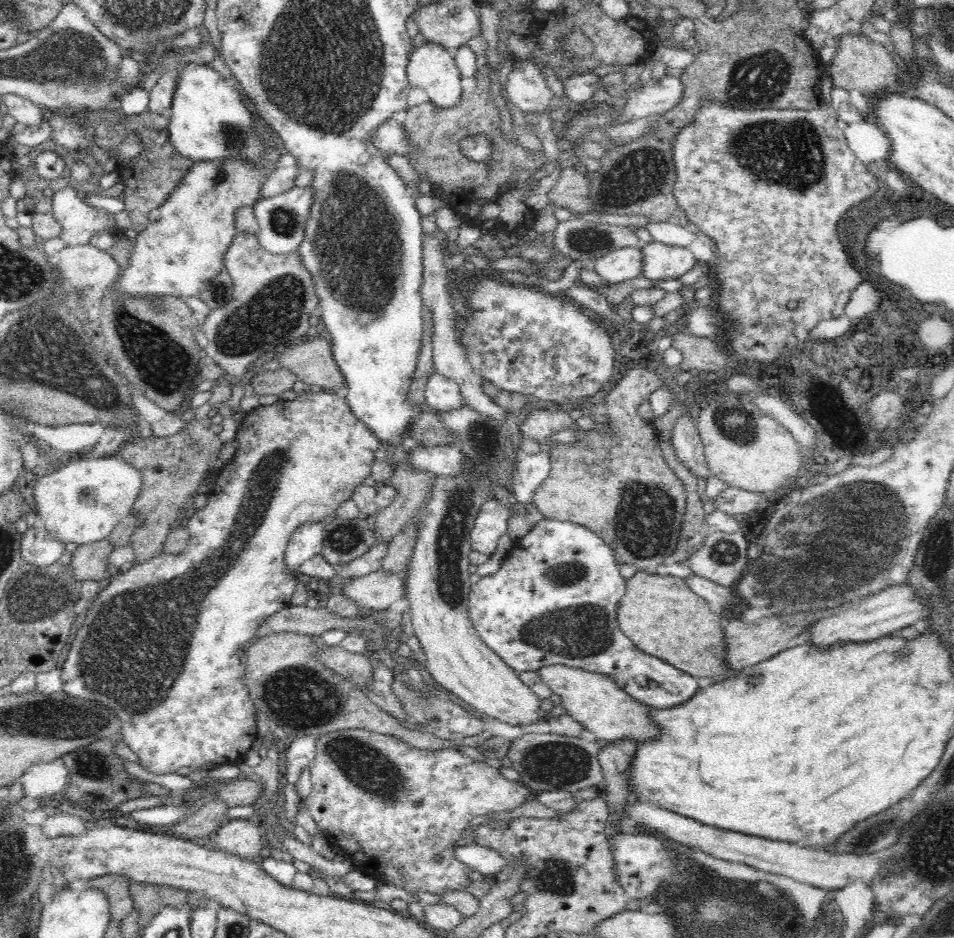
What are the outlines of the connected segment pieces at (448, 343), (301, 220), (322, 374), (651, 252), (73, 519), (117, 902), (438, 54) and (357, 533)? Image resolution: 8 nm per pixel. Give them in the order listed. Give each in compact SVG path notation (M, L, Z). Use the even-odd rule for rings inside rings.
M423 235L423 281L421 286L423 312L432 314L432 344L433 344L433 368L436 372L454 380L459 384L460 393L466 403L479 414L503 422L507 422L506 410L492 401L489 395L482 391L482 378L476 374L474 367L468 361L466 347L460 343L460 316L456 313L452 304L452 298L448 291L448 268L446 261L448 253L442 251L440 240L433 235Z
M309 185L294 186L277 196L261 198L253 205L255 219L259 224L256 235L260 246L272 254L288 254L297 251L305 235L305 226L306 221L310 218L311 205L316 202L316 198L318 197L311 192Z
M328 338L313 339L282 348L275 358L281 368L291 370L300 382L316 384L323 390L331 391L338 384L345 385Z
M652 241L640 247L643 262L641 276L650 280L678 279L692 270L698 261L688 248L681 246L666 246Z
M111 456L104 458L89 457L84 458L83 460L78 460L78 462L69 462L65 465L66 466L62 466L60 469L55 468L47 474L38 474L37 476L35 487L33 488L33 495L36 500L36 508L38 508L38 524L42 525L44 529L48 531L50 537L60 540L64 545L68 543L76 543L80 546L106 539L114 531L115 526L122 520L122 518L126 519L127 517L130 517L132 505L135 503L136 497L140 494L142 485L144 484L142 483L142 473L140 473L138 469L132 467L132 465L124 463L124 460Z
M118 874L88 879L85 888L96 888L108 896L112 921L121 922L134 908L134 899L130 895L131 884L128 877Z
M428 42L414 50L407 65L407 79L411 87L423 88L429 101L440 108L452 108L460 102L461 70L442 44Z
M340 519L331 521L326 526L321 555L331 564L346 564L361 557L376 546L376 537L372 520Z

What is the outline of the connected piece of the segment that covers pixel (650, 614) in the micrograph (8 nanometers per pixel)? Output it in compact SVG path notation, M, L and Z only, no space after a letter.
M638 570L626 581L626 592L622 595L617 608L619 629L634 643L636 648L646 654L662 659L672 666L691 674L693 677L714 679L716 683L724 682L738 674L740 670L731 670L725 663L725 620L721 614L712 612L704 598L700 598L689 589L685 579L658 573L650 574Z

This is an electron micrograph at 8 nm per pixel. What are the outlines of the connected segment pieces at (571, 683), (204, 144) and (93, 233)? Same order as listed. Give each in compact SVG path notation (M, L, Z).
M563 664L542 666L537 670L542 683L560 696L565 714L579 722L586 730L595 734L601 741L634 739L637 744L657 737L661 732L649 717L649 707L626 694L610 679L610 676L590 673Z
M188 62L179 68L172 104L168 114L168 135L173 148L193 161L219 161L223 158L244 159L259 163L266 142L271 138L267 128L254 128L255 112L247 110L245 95L236 91L217 70Z
M64 188L56 192L50 212L62 226L59 237L67 246L93 244L95 237L102 232L111 232L118 228L113 218L114 214L88 206L76 196L76 190L73 188Z

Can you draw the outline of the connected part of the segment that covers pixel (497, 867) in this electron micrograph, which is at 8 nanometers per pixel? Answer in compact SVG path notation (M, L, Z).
M475 843L455 848L455 857L472 871L497 877L508 869L506 861L497 852Z

